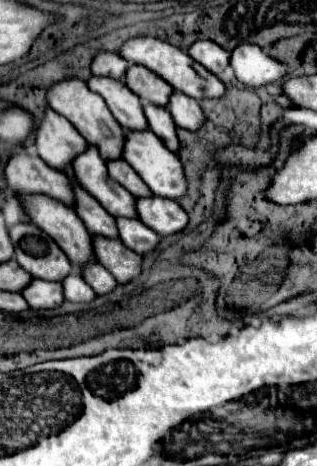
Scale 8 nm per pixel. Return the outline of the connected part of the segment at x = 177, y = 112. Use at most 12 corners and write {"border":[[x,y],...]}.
{"border":[[175,91],[169,111],[177,127],[199,131],[207,121],[199,101]]}

